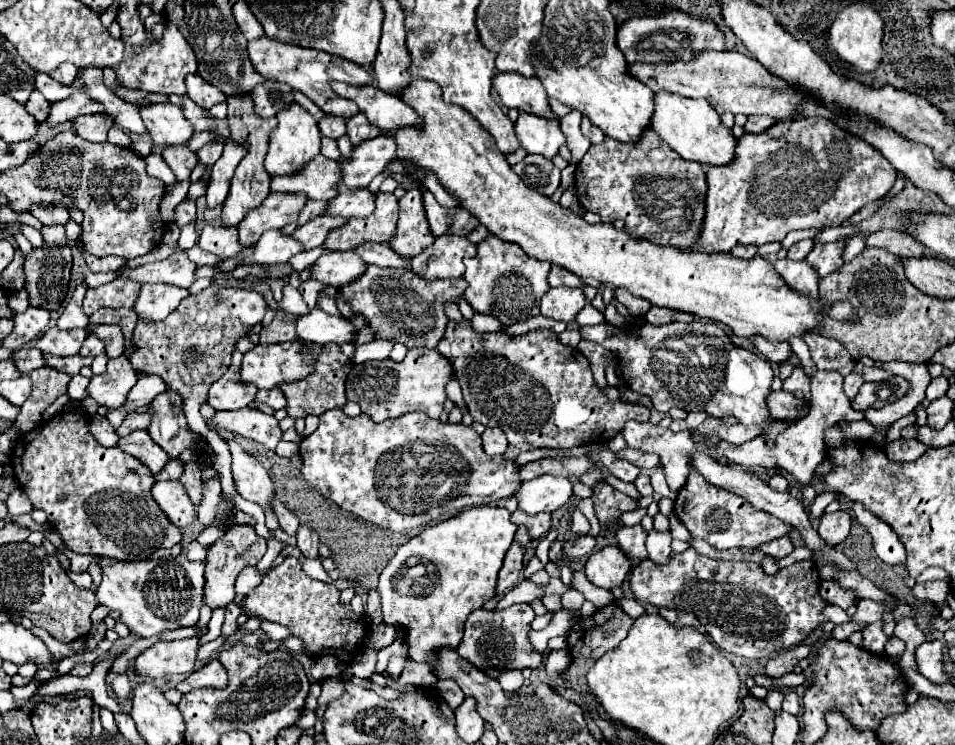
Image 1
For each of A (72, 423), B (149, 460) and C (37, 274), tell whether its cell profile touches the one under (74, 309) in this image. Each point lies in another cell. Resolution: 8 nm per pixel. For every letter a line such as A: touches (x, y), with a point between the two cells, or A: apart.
A: apart
B: apart
C: touches (66, 299)

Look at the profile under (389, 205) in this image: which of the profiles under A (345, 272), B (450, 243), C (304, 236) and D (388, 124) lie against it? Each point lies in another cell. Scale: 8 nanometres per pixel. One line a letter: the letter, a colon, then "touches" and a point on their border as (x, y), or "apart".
A: touches (339, 250)
B: apart
C: touches (331, 230)
D: apart

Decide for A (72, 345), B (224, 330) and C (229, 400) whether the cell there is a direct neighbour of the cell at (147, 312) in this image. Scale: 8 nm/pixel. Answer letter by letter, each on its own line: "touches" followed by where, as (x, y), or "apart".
A: apart
B: touches (167, 316)
C: apart

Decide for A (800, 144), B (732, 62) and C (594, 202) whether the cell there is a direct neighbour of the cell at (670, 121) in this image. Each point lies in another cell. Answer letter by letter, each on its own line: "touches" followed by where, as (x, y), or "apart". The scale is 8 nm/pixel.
A: touches (728, 161)
B: touches (690, 97)
C: touches (673, 149)

